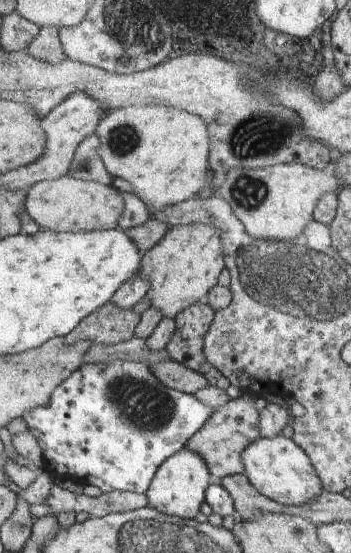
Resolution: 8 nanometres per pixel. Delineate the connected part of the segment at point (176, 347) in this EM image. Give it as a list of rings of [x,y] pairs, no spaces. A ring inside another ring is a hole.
[[[205,299],[188,306],[177,315],[176,333],[166,348],[170,359],[203,373],[209,379],[210,386],[228,390],[231,381],[207,360],[203,352],[215,314],[215,309]]]

